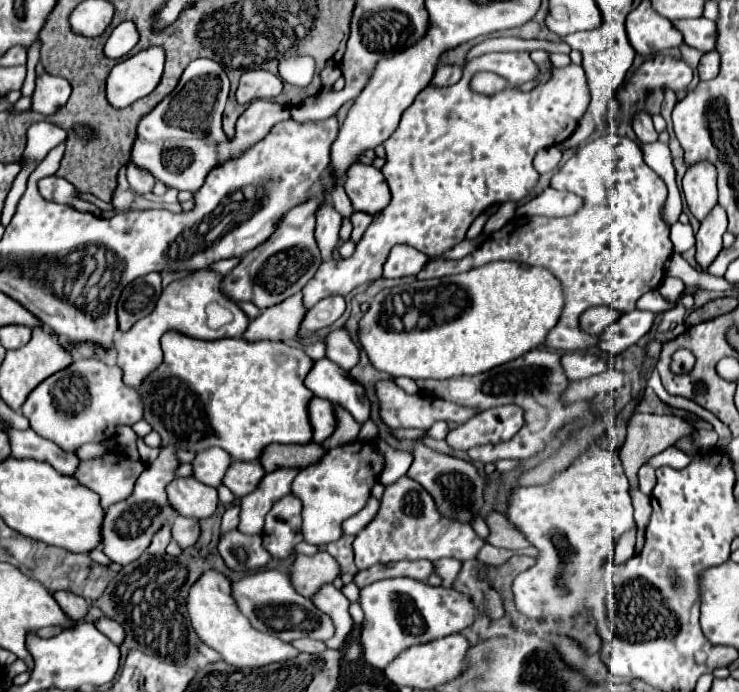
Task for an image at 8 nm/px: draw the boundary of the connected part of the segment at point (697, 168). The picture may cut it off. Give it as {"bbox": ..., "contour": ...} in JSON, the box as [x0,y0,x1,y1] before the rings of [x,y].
{"bbox":[683,161,717,221],"contour":[[[703,161],[687,169],[683,177],[683,193],[689,205],[689,211],[703,221],[709,211],[713,211],[717,203],[717,185],[715,185],[717,171],[711,163]]]}

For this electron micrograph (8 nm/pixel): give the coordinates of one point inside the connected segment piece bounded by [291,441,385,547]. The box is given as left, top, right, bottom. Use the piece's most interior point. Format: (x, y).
(339, 485)

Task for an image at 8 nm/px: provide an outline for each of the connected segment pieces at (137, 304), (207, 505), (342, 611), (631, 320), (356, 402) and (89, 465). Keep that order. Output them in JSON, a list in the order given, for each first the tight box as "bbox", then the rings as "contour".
[{"bbox":[117,275,161,331],"contour":[[[145,275],[131,281],[117,303],[119,331],[129,331],[139,319],[147,317],[161,295],[161,275]]]},{"bbox":[167,477,219,519],"contour":[[[179,477],[171,481],[167,487],[167,495],[171,505],[183,517],[207,519],[215,513],[219,505],[217,489],[207,487],[205,483],[199,483],[195,477],[187,477],[187,479]]]},{"bbox":[311,585,353,649],"contour":[[[325,585],[317,595],[311,597],[311,601],[315,603],[317,609],[321,609],[323,613],[329,613],[335,623],[335,637],[325,641],[325,645],[329,649],[341,649],[345,645],[347,635],[353,629],[353,617],[349,613],[349,599],[333,585]]]},{"bbox":[599,309,655,355],"contour":[[[639,309],[623,315],[603,331],[599,343],[601,349],[611,355],[619,355],[621,351],[635,345],[643,335],[649,333],[653,319],[655,315],[651,311],[639,311]]]},{"bbox":[305,359,371,423],"contour":[[[329,359],[315,361],[311,373],[305,379],[305,385],[317,397],[339,403],[359,423],[365,423],[371,415],[371,403],[367,399],[365,387],[359,385],[343,367]]]},{"bbox":[75,453,145,509],"contour":[[[107,453],[101,459],[83,461],[75,477],[81,485],[89,487],[101,497],[101,505],[107,509],[109,505],[127,499],[131,495],[135,479],[145,469],[145,463],[133,463],[125,455]]]}]

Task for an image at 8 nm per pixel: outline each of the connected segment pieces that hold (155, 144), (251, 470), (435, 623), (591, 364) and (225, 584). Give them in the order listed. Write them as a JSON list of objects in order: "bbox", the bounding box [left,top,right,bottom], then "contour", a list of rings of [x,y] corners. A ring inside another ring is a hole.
[{"bbox":[131,59,291,191],"contour":[[[211,59],[193,61],[177,89],[167,95],[149,115],[145,115],[137,127],[137,139],[133,143],[131,161],[147,171],[151,171],[161,183],[167,187],[175,187],[179,191],[199,191],[203,187],[207,173],[219,163],[237,159],[237,155],[245,153],[255,141],[261,141],[275,123],[291,119],[289,107],[273,103],[267,107],[261,125],[245,125],[241,131],[235,131],[235,137],[229,139],[221,129],[221,115],[225,109],[225,99],[229,93],[229,77],[225,67]],[[165,153],[171,153],[171,169],[165,165]]]},{"bbox":[223,461,263,499],"contour":[[[235,461],[225,479],[223,479],[223,485],[227,485],[235,495],[237,499],[249,495],[251,491],[255,491],[255,487],[261,483],[263,479],[263,467],[259,461],[255,463],[243,463],[243,461]]]},{"bbox":[359,577,477,669],"contour":[[[395,577],[371,583],[361,589],[359,605],[365,611],[365,623],[361,627],[363,657],[377,669],[385,669],[399,651],[413,647],[415,643],[429,643],[453,633],[461,633],[477,619],[477,605],[461,591],[447,587],[431,587],[423,581],[409,577]]]},{"bbox":[561,353,613,381],"contour":[[[569,353],[569,355],[563,355],[561,365],[563,365],[563,369],[565,369],[565,373],[567,373],[567,377],[571,381],[601,375],[603,371],[613,367],[607,359],[597,357],[593,353]]]},{"bbox":[187,571,299,667],"contour":[[[207,571],[201,575],[201,579],[189,591],[187,609],[191,625],[197,631],[199,639],[217,653],[221,653],[223,661],[233,667],[265,667],[267,663],[281,663],[293,659],[299,653],[293,645],[275,639],[275,635],[267,635],[251,627],[249,619],[239,611],[239,607],[235,607],[235,599],[231,599],[231,581],[219,571]]]}]

